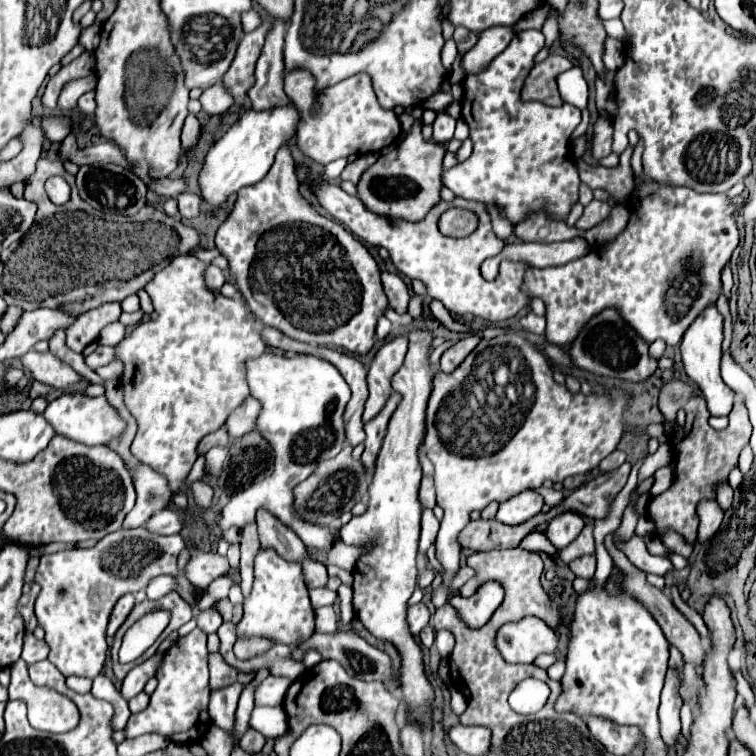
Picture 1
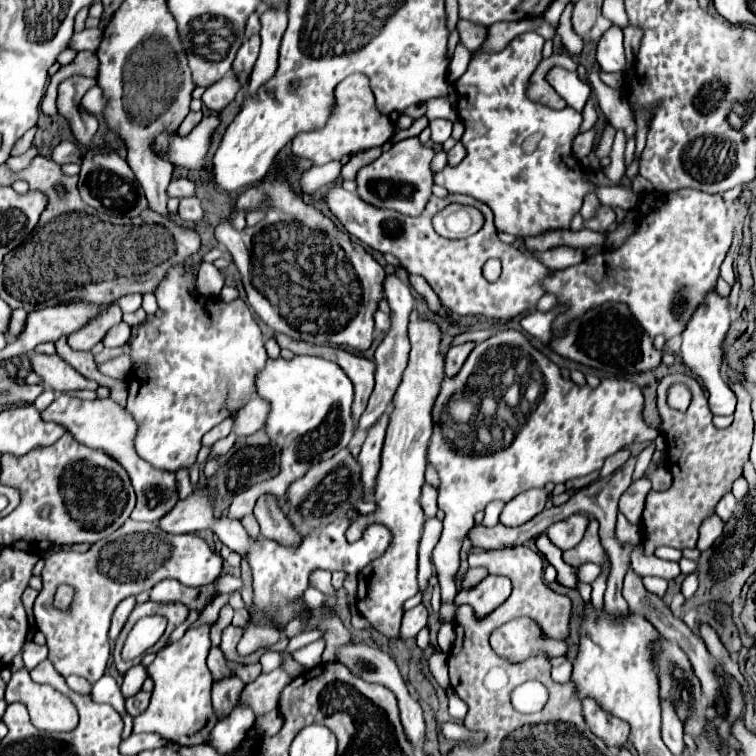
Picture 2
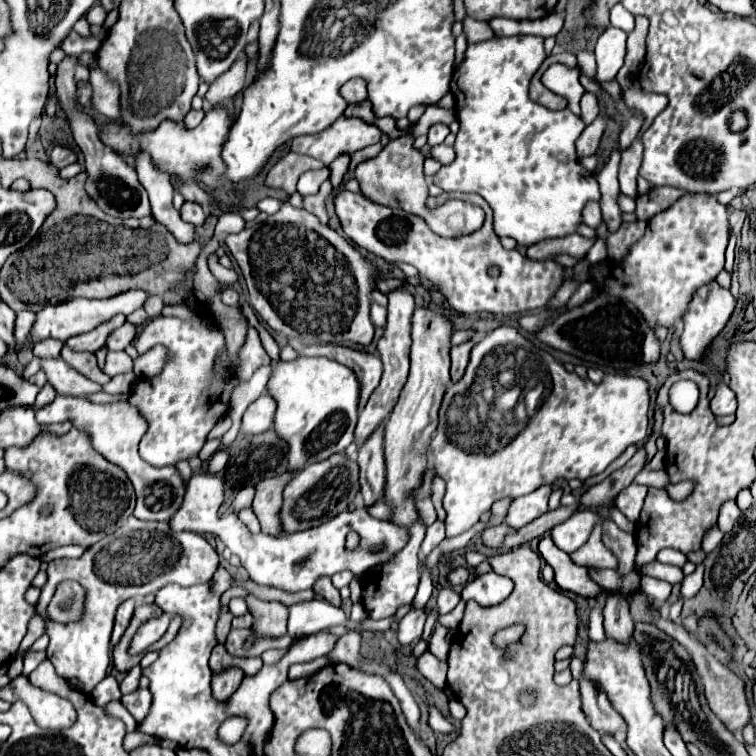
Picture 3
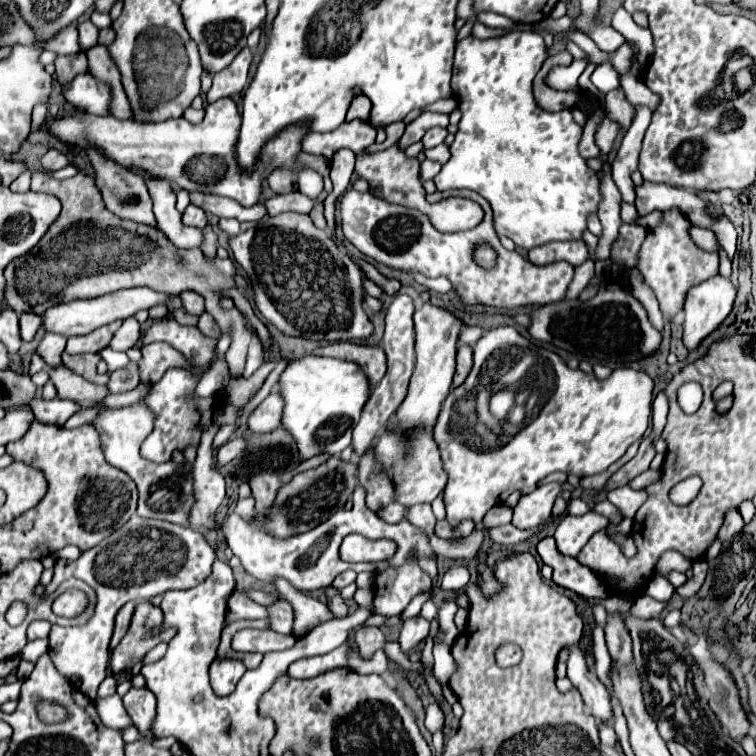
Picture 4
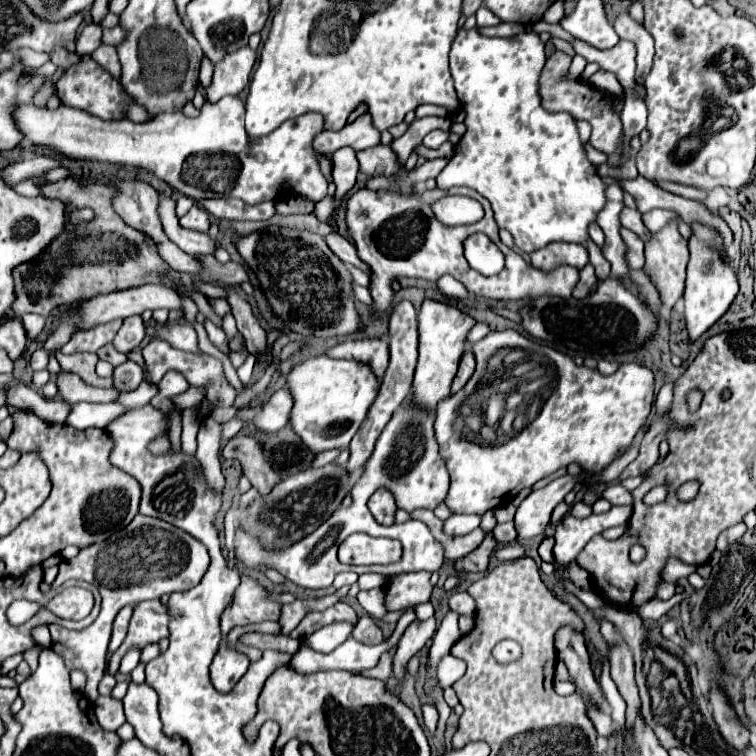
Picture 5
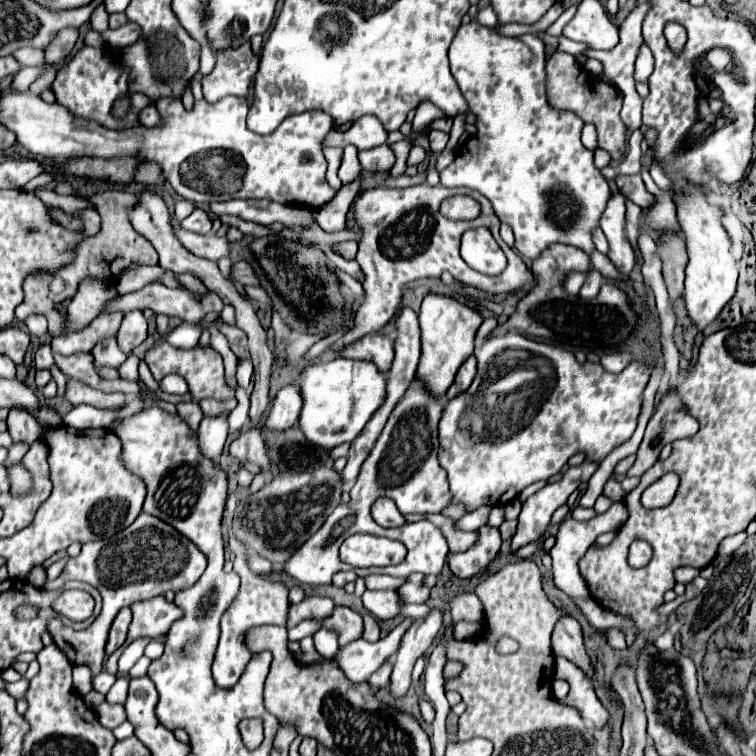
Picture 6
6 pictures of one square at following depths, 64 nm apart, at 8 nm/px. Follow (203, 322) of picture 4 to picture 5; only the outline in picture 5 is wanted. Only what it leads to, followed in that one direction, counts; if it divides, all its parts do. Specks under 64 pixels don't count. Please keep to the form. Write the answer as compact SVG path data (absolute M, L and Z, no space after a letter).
M206 320L206 322L204 322L204 328L206 328L206 332L208 332L210 342L212 342L212 344L222 352L222 354L230 356L230 348L228 348L228 340L226 340L224 330L222 330L222 328L218 328L218 326L214 326L210 320Z

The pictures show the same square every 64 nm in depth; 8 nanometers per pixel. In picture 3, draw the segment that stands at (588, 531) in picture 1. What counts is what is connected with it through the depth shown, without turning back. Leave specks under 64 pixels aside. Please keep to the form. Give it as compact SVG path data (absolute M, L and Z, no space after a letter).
M594 528L584 548L580 548L580 552L574 552L570 558L578 566L586 566L586 568L612 568L612 570L618 568L616 554L602 542L602 532L598 528Z

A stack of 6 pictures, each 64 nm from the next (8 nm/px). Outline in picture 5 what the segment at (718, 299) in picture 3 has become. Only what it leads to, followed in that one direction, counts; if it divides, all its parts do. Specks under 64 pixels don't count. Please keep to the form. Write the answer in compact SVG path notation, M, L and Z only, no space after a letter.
M692 222L690 228L692 228L692 236L688 238L690 262L688 262L684 304L686 304L686 326L690 332L690 340L696 340L728 310L728 306L738 294L738 278L732 264L728 264L726 258L722 256L724 242L720 232L700 222Z

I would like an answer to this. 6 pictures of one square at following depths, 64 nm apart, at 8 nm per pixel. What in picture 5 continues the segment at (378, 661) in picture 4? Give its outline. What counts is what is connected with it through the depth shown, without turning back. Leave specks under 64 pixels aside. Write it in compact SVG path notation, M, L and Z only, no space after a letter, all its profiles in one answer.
M384 654L382 658L380 658L380 662L372 668L372 670L368 670L368 672L364 672L368 678L376 678L376 680L382 680L382 682L386 682L388 678L390 678L390 674L392 674L392 656L390 654Z

